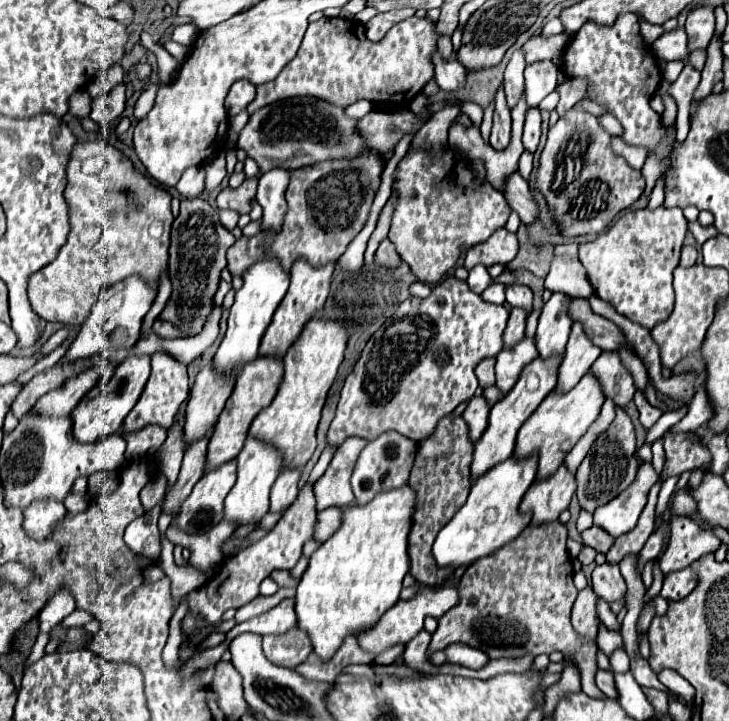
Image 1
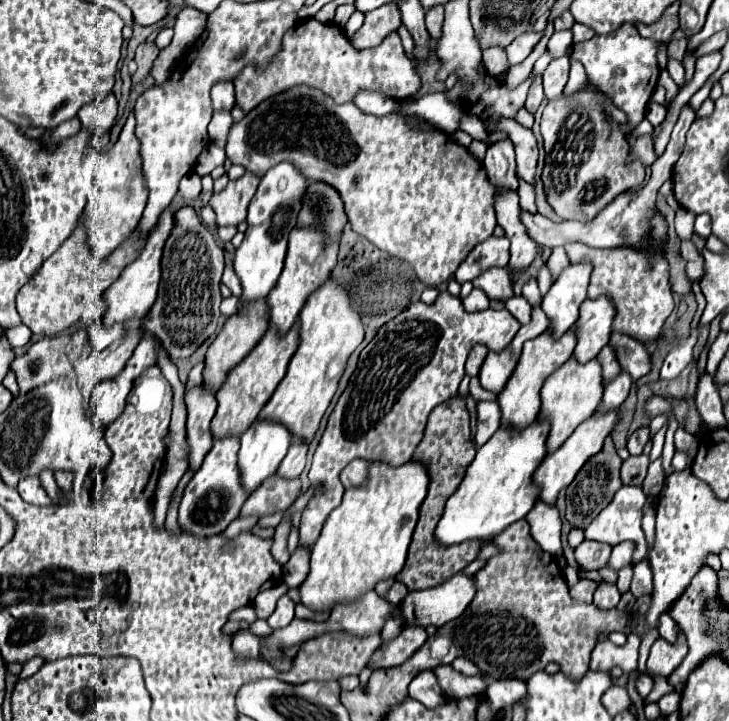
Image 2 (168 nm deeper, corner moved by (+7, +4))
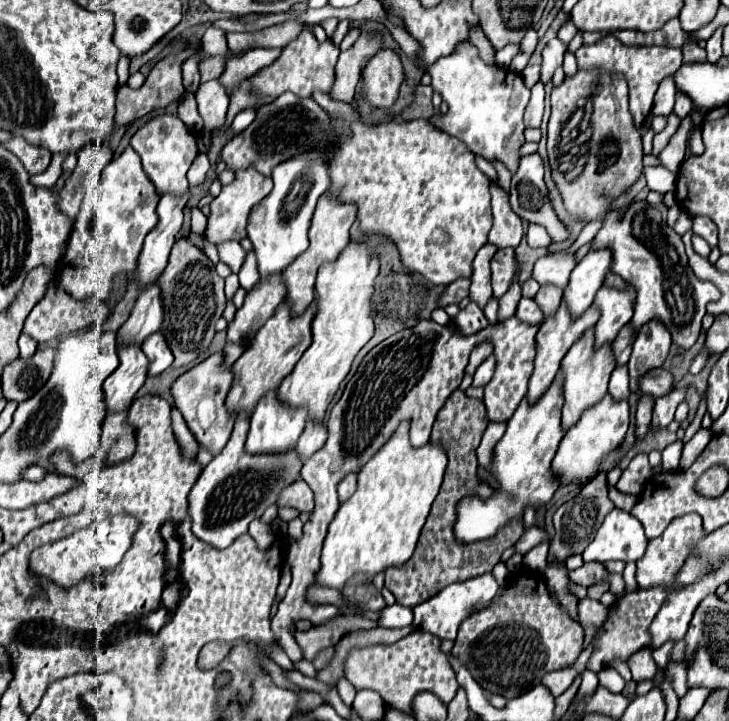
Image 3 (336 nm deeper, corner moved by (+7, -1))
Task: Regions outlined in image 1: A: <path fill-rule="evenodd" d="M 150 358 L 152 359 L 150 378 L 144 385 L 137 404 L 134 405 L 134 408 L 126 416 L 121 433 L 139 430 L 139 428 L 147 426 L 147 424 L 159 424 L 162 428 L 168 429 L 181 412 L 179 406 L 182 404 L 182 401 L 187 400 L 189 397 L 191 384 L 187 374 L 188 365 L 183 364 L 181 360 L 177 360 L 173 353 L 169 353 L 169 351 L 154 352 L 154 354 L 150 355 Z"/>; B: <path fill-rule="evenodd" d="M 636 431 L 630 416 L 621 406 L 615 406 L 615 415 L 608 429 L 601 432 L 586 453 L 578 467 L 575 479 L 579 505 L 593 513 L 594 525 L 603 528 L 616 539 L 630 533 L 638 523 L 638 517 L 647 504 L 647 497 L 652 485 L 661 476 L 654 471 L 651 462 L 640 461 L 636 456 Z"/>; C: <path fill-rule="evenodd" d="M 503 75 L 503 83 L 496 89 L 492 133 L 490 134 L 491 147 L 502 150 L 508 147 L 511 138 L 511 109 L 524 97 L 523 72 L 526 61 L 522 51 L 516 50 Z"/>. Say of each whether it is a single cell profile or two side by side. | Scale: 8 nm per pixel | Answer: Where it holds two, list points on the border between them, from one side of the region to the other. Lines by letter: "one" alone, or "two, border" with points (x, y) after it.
A: one
B: two, border (639, 460), (634, 479), (616, 496), (599, 505), (593, 513)
C: two, border (502, 83), (505, 100), (511, 108)

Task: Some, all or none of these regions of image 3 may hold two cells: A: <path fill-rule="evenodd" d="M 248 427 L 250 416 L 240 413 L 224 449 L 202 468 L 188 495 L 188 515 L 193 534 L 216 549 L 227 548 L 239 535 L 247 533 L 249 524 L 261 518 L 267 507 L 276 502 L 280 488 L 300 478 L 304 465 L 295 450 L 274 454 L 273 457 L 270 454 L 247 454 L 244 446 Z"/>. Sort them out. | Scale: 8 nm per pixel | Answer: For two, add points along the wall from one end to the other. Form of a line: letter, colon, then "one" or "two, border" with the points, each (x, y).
A: one

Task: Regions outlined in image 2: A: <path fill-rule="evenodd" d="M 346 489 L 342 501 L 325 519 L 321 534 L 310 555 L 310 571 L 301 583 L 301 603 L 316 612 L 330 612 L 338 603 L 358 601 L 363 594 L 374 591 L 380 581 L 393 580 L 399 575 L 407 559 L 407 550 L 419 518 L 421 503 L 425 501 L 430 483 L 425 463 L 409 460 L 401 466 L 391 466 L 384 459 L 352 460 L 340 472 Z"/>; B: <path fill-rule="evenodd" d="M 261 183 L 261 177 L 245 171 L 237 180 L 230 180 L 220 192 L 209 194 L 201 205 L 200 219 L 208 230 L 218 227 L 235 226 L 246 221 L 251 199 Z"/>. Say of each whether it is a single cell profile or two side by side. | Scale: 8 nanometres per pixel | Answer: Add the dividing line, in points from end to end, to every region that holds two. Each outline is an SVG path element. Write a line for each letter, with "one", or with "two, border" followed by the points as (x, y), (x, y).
A: two, border (370, 461), (367, 464), (365, 481), (361, 485), (354, 485), (346, 489)
B: two, border (206, 202), (214, 211), (214, 224), (217, 227)

